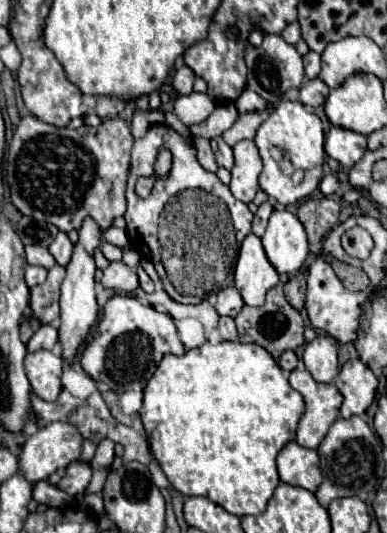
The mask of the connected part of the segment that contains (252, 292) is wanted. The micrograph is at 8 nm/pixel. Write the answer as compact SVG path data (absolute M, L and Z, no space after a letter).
M250 233L242 245L234 269L234 285L250 307L264 305L266 291L278 285L278 273L268 261L260 237Z

